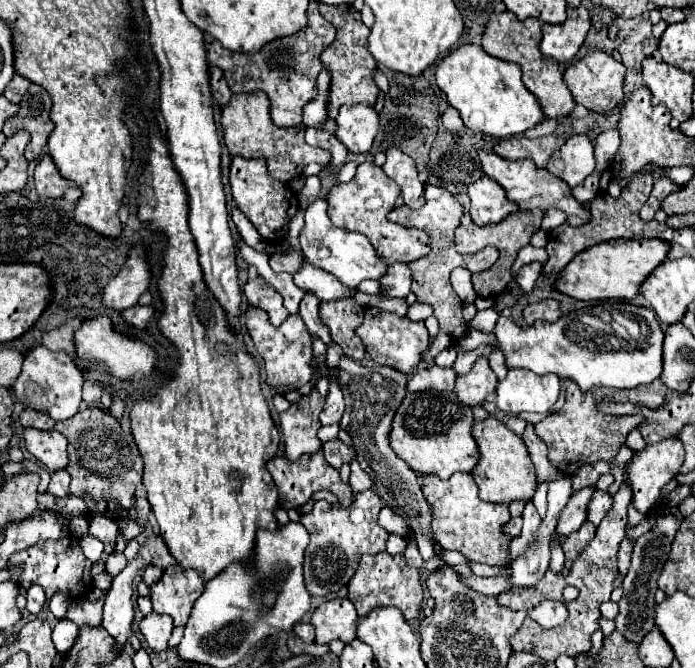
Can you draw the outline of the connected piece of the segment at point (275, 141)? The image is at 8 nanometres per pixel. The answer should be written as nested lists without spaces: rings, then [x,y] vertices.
[[[263,91],[253,93],[237,93],[223,107],[221,113],[223,139],[231,155],[239,155],[243,159],[259,159],[263,157],[269,165],[269,175],[281,183],[289,183],[303,175],[303,169],[309,163],[329,163],[331,153],[319,147],[311,147],[305,143],[305,127],[277,127],[269,115],[269,97]]]

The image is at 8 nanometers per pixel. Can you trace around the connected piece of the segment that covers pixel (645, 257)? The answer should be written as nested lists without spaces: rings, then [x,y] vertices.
[[[615,239],[601,243],[597,247],[589,247],[579,253],[565,269],[555,287],[581,301],[589,299],[635,299],[641,291],[645,277],[651,275],[657,265],[661,265],[669,255],[669,243],[663,239],[647,239],[647,241],[627,241]]]

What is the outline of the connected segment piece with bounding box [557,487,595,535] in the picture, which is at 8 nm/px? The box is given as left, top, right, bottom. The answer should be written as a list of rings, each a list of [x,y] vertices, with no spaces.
[[[585,487],[577,493],[573,493],[571,501],[567,503],[567,507],[563,509],[559,523],[557,523],[557,533],[561,535],[569,535],[573,531],[577,531],[577,527],[581,527],[581,523],[585,523],[585,515],[587,515],[587,507],[589,507],[589,499],[593,499],[593,491],[595,487]]]

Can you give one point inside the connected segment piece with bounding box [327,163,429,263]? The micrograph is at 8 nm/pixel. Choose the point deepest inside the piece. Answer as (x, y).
(361, 205)

